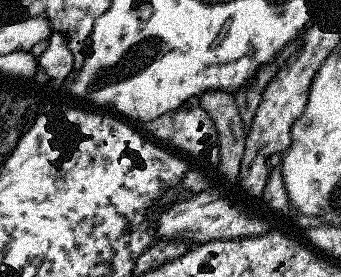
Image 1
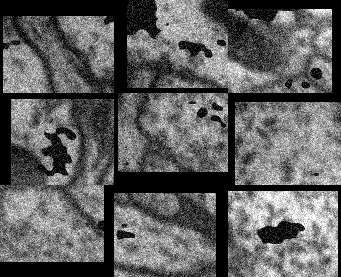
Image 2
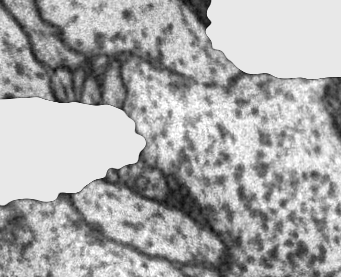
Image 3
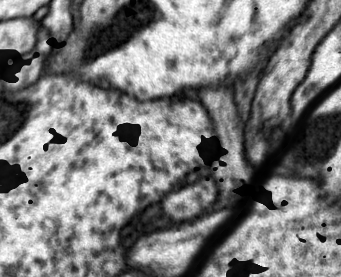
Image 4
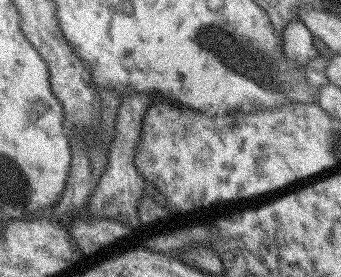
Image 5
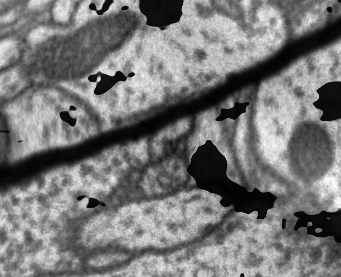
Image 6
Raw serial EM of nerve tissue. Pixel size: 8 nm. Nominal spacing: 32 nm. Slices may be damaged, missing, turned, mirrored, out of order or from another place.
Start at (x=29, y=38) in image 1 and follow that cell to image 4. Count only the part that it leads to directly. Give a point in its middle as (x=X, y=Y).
(x=24, y=1)

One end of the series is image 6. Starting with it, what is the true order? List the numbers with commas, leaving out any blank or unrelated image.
6, 3, 2, 5, 4, 1

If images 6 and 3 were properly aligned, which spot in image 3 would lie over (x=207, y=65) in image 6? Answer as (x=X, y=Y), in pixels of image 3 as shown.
(x=123, y=24)

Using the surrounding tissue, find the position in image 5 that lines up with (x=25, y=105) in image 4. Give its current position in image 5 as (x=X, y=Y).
(x=331, y=132)

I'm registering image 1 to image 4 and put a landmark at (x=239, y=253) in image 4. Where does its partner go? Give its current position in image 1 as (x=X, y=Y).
(x=290, y=262)

